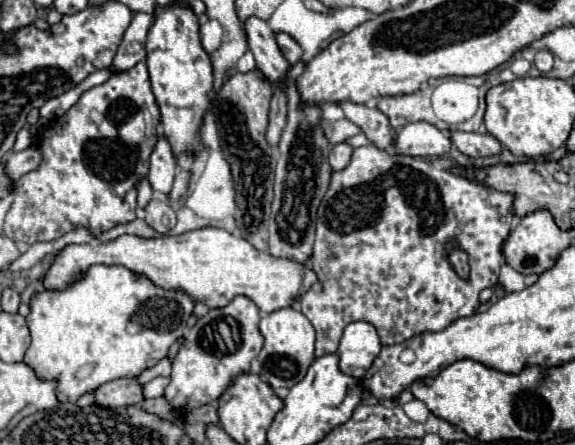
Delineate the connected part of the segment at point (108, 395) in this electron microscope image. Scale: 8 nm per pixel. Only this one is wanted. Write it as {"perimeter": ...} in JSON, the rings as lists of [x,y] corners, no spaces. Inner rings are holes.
{"perimeter":[[[123,379],[123,381],[109,381],[107,385],[101,385],[95,391],[95,403],[103,407],[125,407],[125,405],[141,405],[143,393],[141,385],[135,379]]]}

